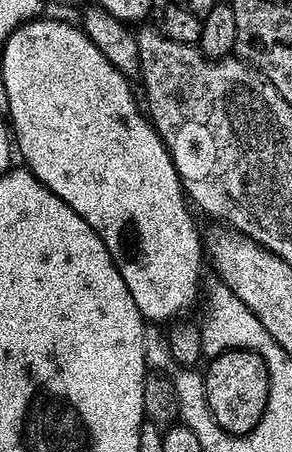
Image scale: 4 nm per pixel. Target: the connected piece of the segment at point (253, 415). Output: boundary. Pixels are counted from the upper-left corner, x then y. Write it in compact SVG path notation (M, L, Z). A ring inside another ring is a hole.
M236 348L219 353L208 363L209 369L203 372L206 384L205 405L217 425L232 436L242 436L255 430L259 418L263 418L269 397L269 375L263 358L246 348Z

